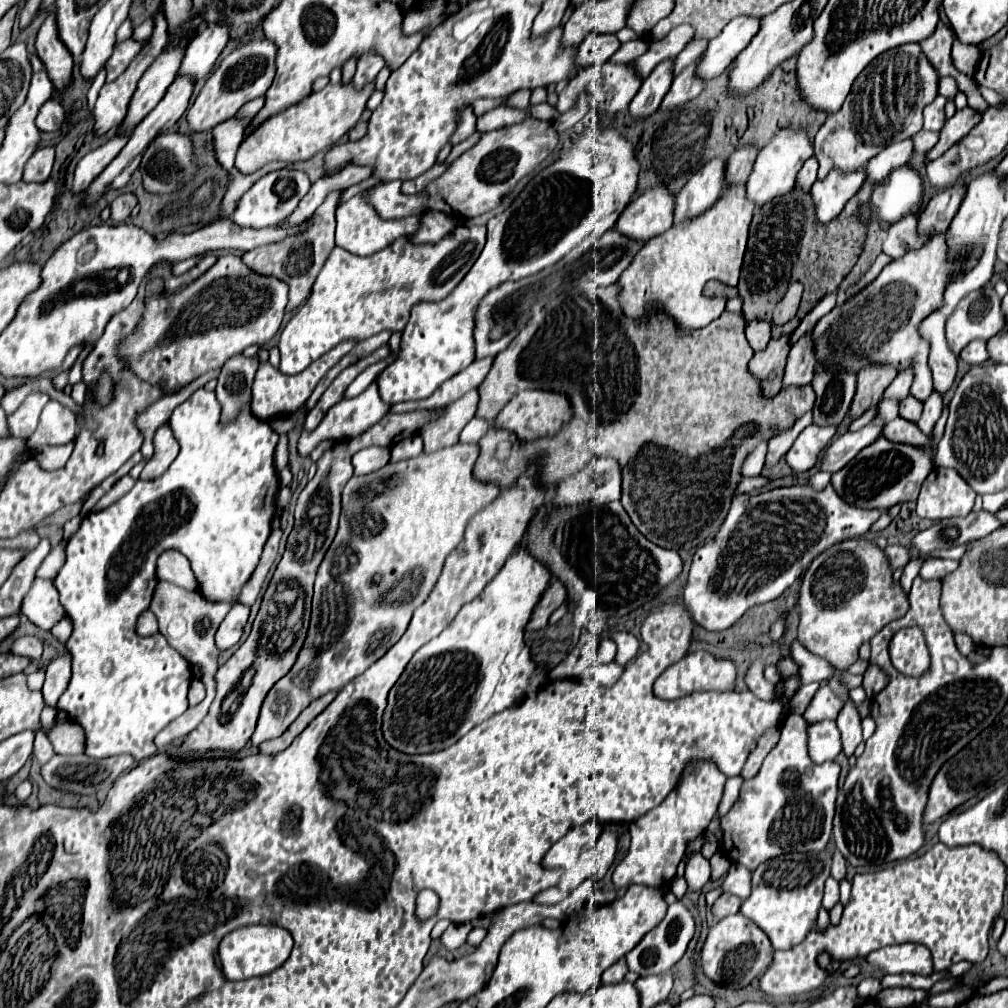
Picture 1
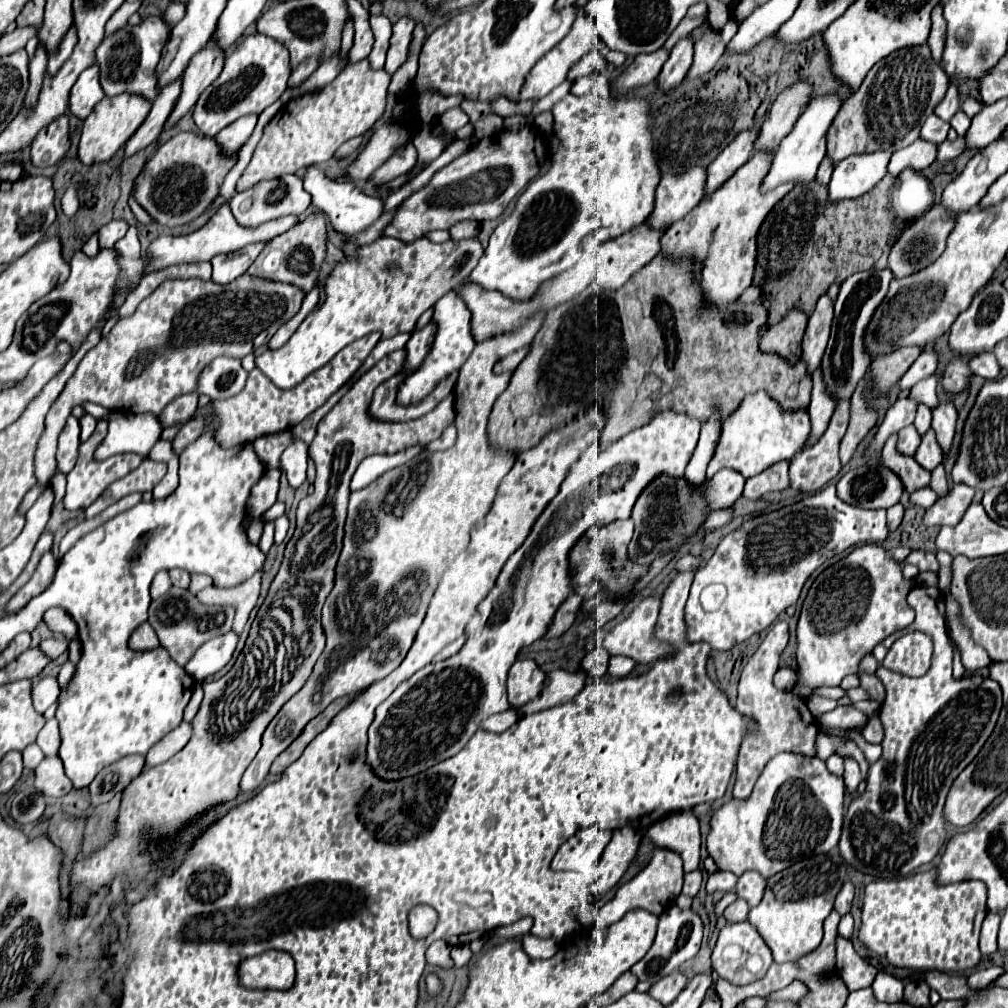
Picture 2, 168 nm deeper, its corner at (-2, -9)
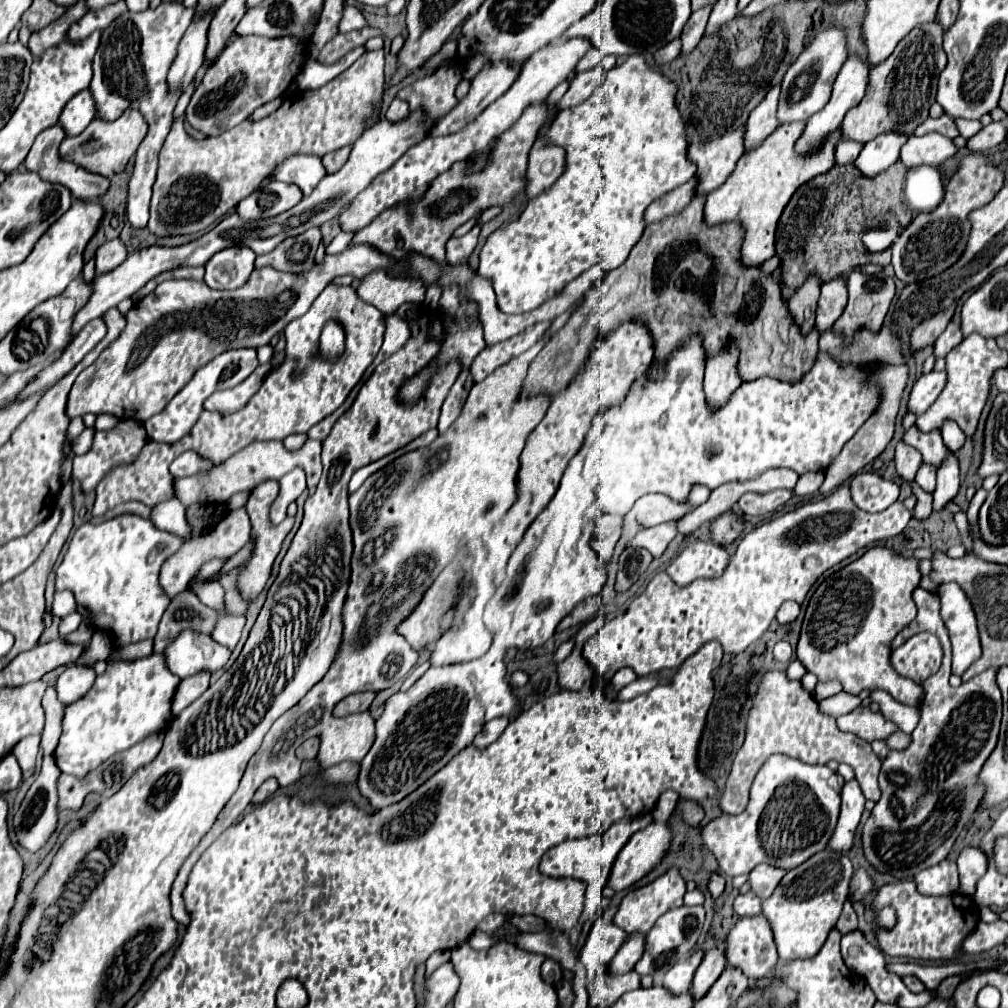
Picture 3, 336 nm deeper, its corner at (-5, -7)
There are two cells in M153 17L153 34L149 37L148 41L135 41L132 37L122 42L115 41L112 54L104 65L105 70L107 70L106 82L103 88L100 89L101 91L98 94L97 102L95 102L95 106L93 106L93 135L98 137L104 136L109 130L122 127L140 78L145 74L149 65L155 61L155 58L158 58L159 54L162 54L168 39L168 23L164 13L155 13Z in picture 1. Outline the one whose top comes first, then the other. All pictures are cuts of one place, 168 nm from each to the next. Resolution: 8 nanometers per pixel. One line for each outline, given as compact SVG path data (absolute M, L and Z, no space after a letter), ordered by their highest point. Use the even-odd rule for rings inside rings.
M158 12L153 15L154 17L154 29L153 34L148 39L148 44L145 48L141 49L141 52L135 56L135 59L129 63L128 68L125 69L125 72L118 76L113 82L105 82L103 88L101 88L97 102L93 106L92 115L94 118L94 128L93 135L104 136L105 133L109 132L111 129L118 129L122 127L125 117L127 117L129 104L132 100L132 96L136 92L137 85L140 78L145 74L149 65L155 61L155 58L159 57L159 54L162 54L164 46L167 44L168 31L167 31L167 19L164 16L164 13Z
M132 37L122 42L115 41L112 54L104 65L107 70L106 82L113 82L118 76L121 76L146 44L148 41L135 41Z

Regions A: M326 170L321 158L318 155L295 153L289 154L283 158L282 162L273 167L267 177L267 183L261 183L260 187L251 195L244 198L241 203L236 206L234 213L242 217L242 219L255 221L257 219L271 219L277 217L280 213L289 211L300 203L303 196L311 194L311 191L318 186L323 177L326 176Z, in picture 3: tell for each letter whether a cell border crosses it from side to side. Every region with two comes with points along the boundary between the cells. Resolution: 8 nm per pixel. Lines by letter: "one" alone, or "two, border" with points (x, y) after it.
A: two, border (268, 180), (293, 183), (303, 195)

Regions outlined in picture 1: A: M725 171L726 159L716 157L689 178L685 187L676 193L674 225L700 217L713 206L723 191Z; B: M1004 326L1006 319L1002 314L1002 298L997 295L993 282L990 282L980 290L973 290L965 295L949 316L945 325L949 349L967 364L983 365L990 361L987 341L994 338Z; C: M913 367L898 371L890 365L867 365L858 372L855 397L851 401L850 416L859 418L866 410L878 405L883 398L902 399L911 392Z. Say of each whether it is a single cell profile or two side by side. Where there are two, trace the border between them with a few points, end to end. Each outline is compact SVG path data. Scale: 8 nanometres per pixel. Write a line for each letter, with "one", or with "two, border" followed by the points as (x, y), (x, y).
A: one
B: two, border (986, 341), (980, 338), (973, 339), (959, 353), (960, 356)
C: two, border (898, 371), (884, 390), (884, 397)

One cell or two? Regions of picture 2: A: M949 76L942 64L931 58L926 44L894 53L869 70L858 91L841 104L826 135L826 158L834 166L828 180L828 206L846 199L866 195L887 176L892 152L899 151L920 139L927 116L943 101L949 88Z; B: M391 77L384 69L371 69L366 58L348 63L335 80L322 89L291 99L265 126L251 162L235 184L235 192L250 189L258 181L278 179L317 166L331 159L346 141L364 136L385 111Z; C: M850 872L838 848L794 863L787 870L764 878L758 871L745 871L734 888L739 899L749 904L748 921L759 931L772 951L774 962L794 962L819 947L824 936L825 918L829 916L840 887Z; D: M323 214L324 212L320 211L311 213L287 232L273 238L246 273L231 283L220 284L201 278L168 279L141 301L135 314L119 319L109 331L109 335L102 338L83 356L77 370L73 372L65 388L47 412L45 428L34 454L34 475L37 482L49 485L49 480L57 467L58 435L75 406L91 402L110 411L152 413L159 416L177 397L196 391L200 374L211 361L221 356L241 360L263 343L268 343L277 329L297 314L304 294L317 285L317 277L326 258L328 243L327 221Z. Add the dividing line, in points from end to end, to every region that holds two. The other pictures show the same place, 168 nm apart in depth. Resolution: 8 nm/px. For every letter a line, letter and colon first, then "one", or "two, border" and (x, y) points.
A: two, border (891, 152), (888, 149), (878, 149), (868, 153), (854, 154), (843, 158), (834, 166)
B: one
C: two, border (766, 878), (760, 900), (750, 908)
D: two, border (246, 273), (286, 282), (296, 286), (304, 293)

